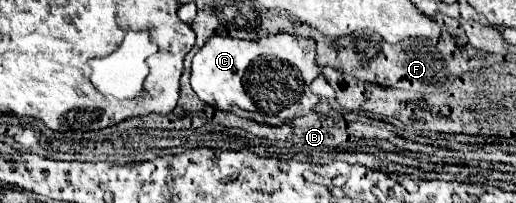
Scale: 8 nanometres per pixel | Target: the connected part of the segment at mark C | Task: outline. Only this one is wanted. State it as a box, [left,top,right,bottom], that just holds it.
[191,32,321,126]

